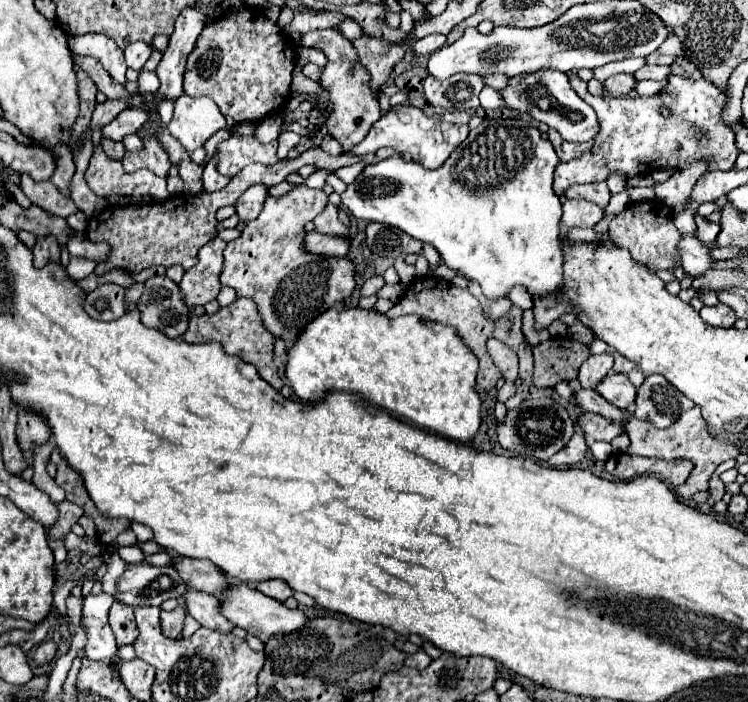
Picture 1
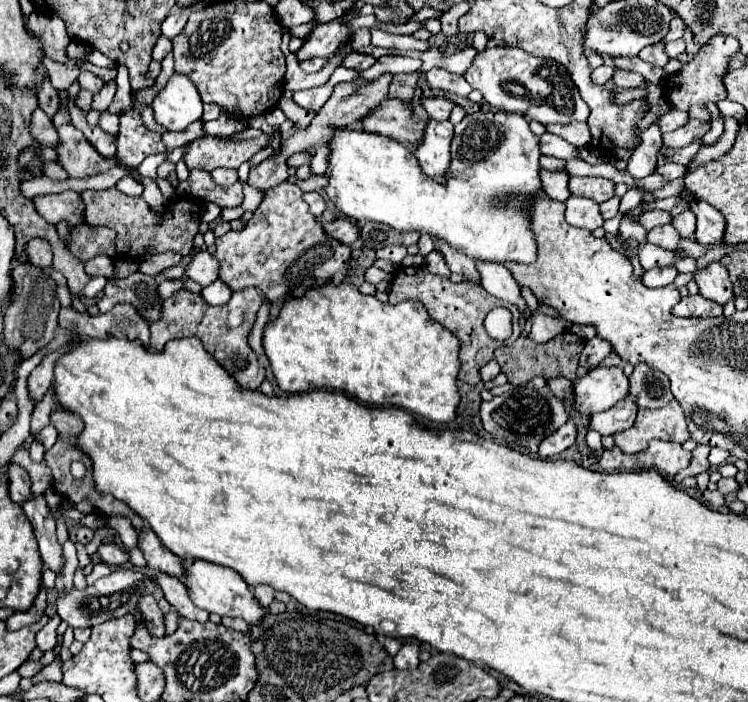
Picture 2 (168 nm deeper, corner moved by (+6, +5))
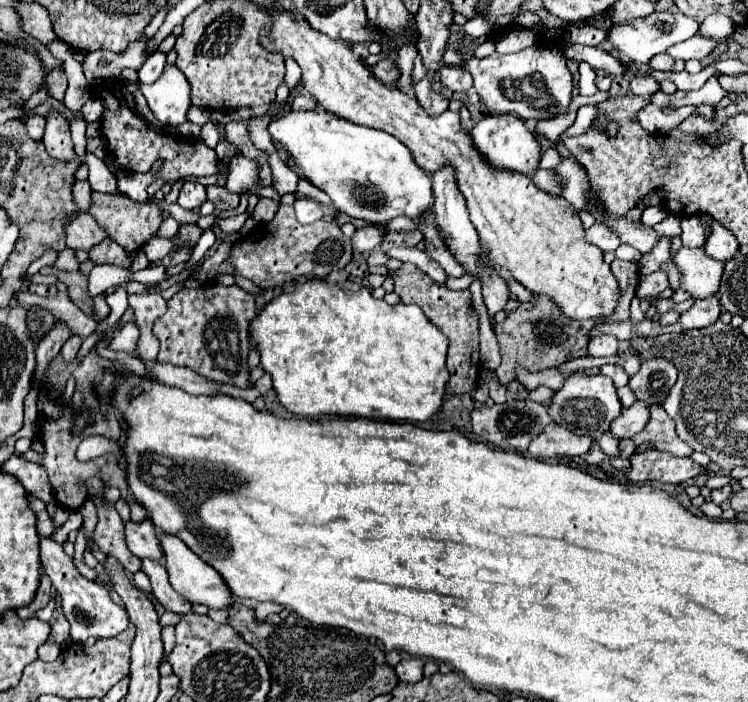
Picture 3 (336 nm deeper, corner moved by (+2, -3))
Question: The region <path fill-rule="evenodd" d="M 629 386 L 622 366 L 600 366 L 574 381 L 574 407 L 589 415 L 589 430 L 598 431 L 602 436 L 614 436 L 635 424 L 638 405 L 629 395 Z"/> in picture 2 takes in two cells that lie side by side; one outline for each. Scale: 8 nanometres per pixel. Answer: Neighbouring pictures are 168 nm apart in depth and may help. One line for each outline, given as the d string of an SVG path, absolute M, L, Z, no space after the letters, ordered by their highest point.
M600 366L574 381L574 407L592 415L604 412L629 395L629 378L622 366Z
M628 395L604 412L589 415L589 430L598 431L602 436L614 436L635 424L638 405Z

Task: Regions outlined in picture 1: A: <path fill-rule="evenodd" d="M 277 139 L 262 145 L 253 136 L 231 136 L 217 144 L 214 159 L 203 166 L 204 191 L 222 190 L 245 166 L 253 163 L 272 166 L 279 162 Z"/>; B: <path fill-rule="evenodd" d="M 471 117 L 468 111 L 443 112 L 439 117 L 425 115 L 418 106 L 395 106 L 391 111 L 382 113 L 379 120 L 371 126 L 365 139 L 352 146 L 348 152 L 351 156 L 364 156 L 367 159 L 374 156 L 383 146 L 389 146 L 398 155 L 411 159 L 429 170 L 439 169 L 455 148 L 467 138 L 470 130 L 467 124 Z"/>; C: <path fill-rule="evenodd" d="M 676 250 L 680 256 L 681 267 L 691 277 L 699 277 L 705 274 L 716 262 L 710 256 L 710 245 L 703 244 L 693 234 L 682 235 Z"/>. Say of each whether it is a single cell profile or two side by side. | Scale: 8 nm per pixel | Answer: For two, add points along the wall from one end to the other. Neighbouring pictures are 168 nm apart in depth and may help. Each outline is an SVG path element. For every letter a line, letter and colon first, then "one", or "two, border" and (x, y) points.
A: two, border (214, 159), (215, 168), (221, 174), (230, 177)
B: two, border (439, 117), (447, 122), (466, 125)
C: one

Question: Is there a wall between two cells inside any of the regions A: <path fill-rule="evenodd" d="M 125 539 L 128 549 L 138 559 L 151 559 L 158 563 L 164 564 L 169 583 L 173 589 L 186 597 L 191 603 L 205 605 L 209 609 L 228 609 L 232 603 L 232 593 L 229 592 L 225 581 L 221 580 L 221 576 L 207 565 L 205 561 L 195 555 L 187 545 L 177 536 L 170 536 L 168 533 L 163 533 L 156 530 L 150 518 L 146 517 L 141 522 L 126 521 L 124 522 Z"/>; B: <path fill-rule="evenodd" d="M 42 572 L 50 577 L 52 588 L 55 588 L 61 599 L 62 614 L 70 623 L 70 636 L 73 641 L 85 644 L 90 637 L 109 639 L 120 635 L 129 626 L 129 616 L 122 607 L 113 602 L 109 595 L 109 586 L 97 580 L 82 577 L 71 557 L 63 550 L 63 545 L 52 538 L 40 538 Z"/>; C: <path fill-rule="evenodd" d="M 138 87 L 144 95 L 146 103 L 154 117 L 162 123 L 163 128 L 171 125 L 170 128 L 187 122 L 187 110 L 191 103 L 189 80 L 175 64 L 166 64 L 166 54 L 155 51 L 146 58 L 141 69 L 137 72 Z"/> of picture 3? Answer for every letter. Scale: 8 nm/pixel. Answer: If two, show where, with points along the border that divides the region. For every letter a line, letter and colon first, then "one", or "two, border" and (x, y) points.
A: two, border (159, 531), (157, 535), (164, 563)
B: one
C: two, border (166, 64), (153, 82), (138, 82)

